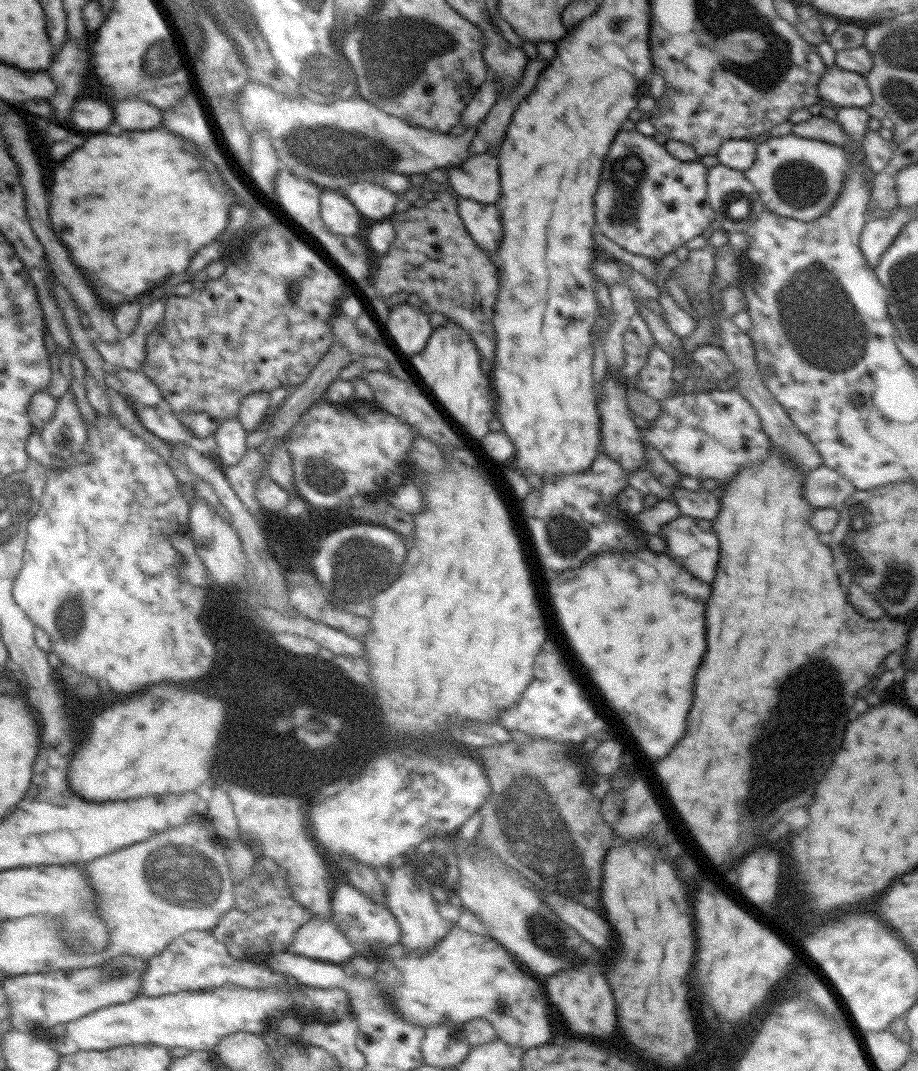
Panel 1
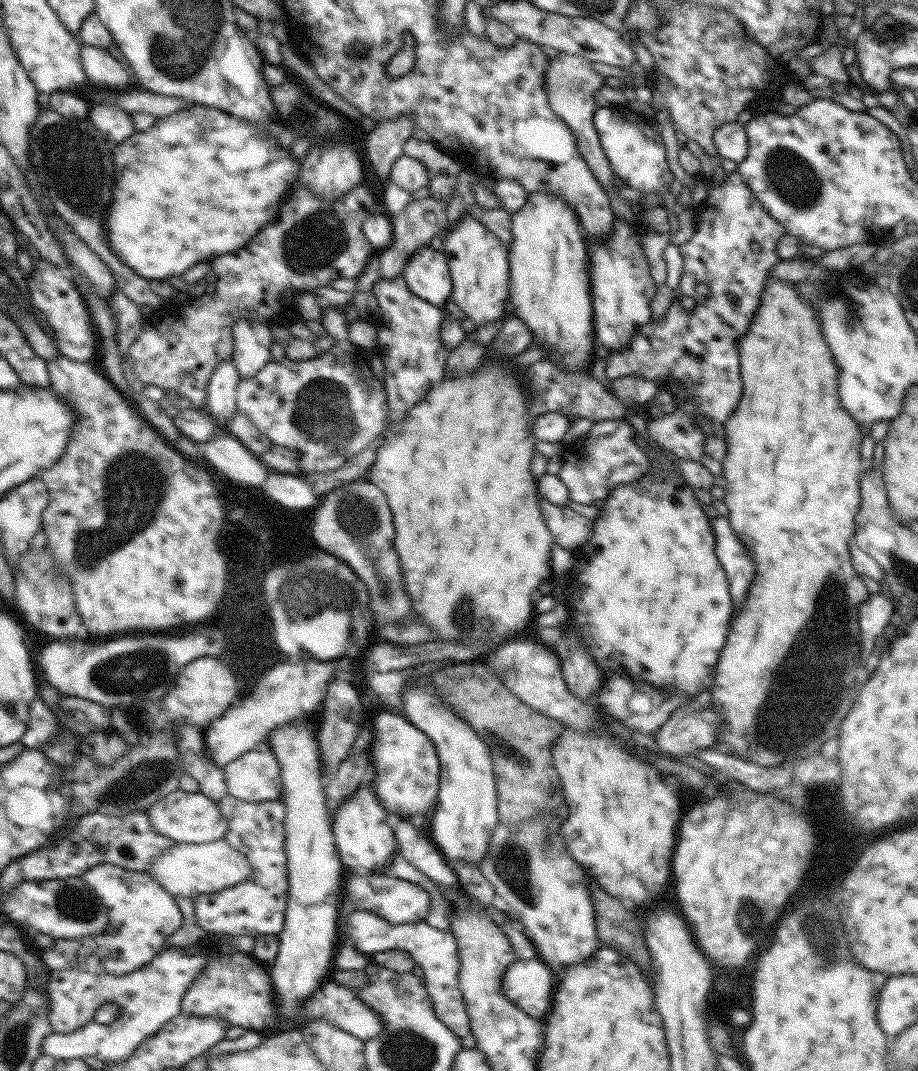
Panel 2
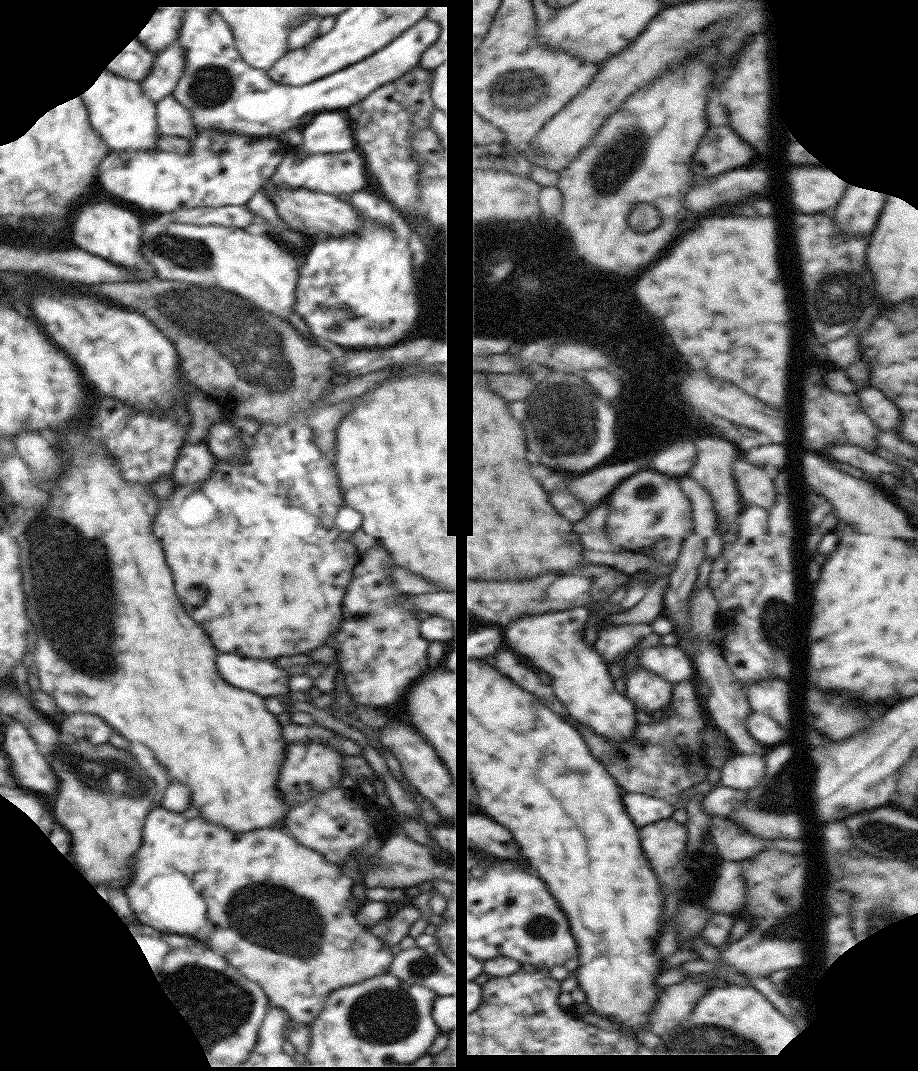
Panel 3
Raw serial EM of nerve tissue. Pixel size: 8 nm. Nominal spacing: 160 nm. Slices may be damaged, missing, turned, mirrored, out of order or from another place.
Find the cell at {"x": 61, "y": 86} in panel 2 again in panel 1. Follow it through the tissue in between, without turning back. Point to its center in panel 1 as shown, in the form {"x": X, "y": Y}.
{"x": 7, "y": 21}

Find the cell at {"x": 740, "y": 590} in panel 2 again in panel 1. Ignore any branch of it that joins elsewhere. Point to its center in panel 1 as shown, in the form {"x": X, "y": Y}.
{"x": 690, "y": 539}

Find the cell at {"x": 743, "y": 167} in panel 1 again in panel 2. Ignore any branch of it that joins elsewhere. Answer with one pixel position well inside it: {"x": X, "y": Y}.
{"x": 731, "y": 140}

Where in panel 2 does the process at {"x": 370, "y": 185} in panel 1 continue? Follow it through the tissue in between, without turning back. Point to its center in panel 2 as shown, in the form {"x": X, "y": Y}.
{"x": 409, "y": 174}

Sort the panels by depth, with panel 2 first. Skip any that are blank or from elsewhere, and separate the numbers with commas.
2, 3, 1

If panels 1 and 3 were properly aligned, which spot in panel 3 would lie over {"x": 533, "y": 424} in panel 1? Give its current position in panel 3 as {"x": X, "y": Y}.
{"x": 471, "y": 672}

